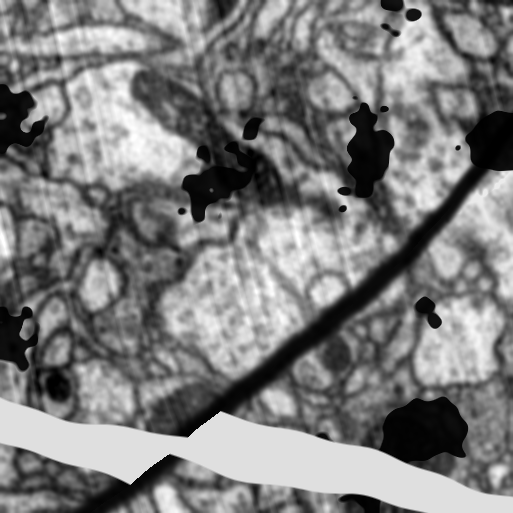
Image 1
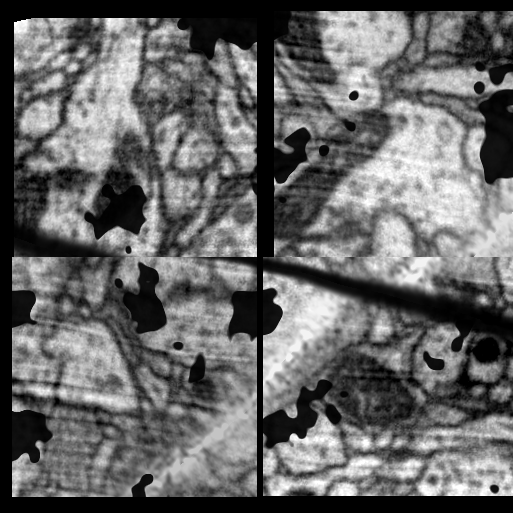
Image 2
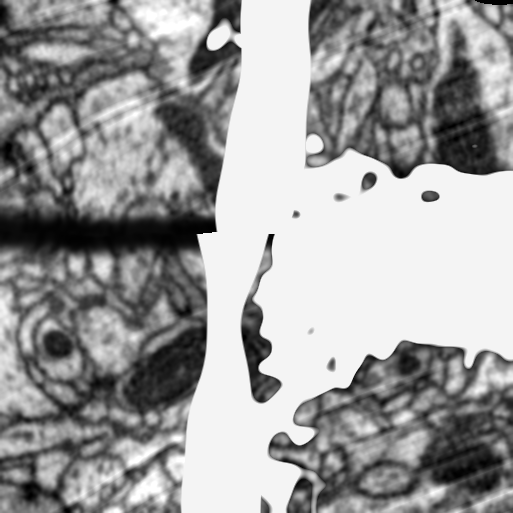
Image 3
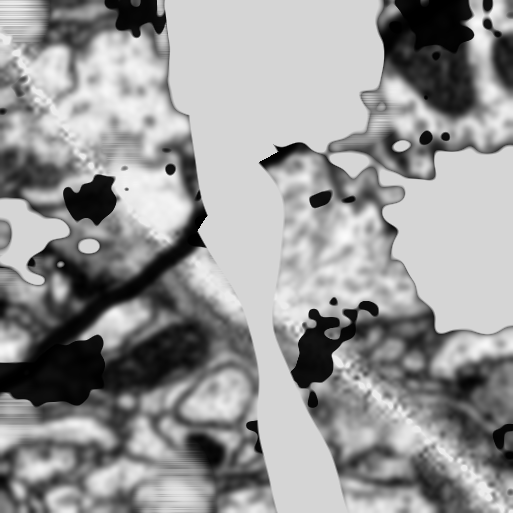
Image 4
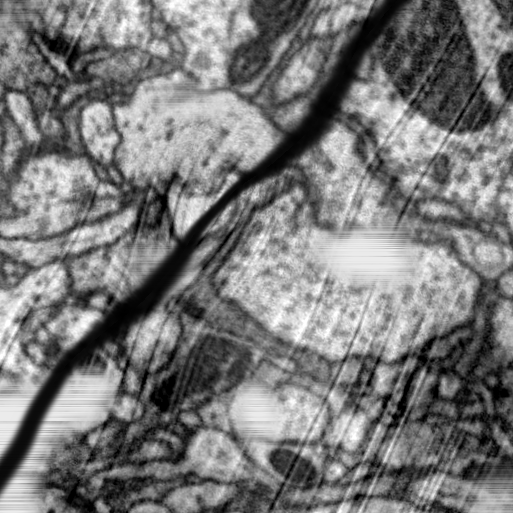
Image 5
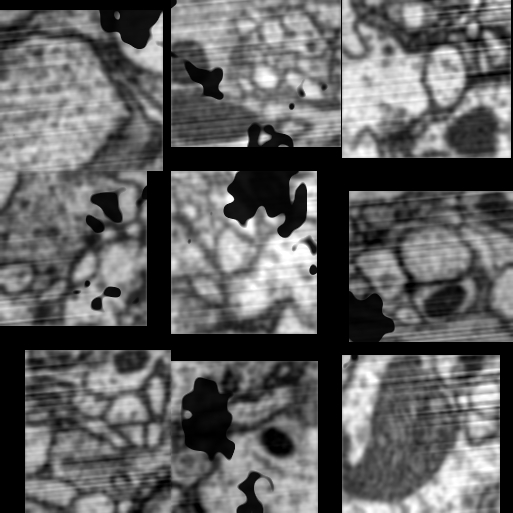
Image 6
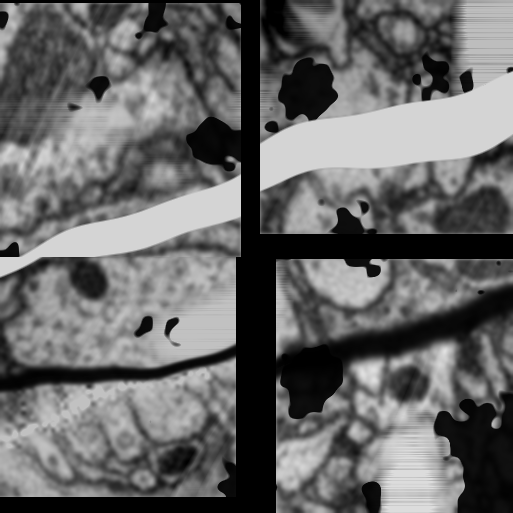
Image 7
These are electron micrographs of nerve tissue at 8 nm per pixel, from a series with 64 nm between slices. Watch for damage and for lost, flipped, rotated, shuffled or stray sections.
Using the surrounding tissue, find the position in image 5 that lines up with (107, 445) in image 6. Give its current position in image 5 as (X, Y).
(121, 454)

